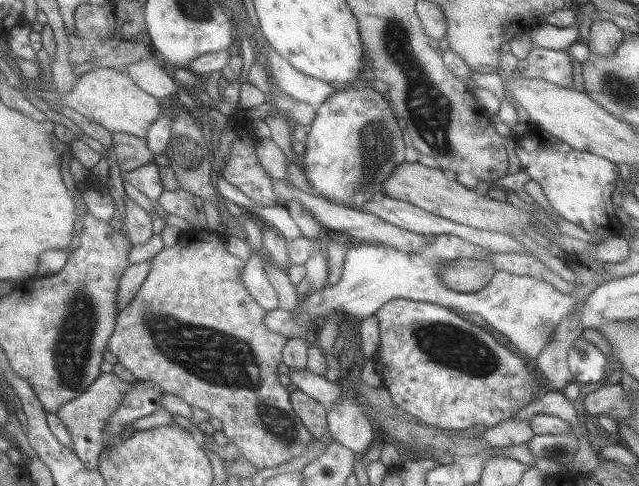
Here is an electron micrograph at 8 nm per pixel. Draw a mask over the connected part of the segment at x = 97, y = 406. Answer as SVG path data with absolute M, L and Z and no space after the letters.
M101 372L98 378L80 396L64 403L57 412L58 418L64 422L72 435L77 457L88 467L98 468L100 453L105 448L105 428L110 417L119 408L128 391L134 389L132 382L125 382L114 372Z

